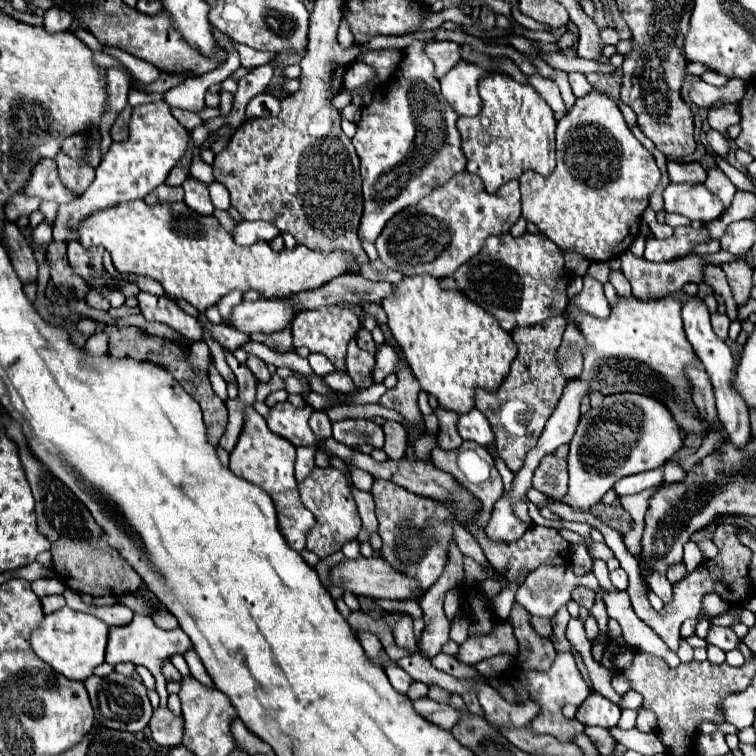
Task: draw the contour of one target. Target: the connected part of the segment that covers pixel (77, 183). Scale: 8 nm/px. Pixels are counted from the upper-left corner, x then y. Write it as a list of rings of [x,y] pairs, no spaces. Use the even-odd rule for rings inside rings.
[[[59,152],[55,156],[55,162],[59,166],[61,182],[65,184],[65,188],[69,192],[73,192],[77,196],[83,194],[89,188],[89,184],[93,182],[93,178],[95,178],[95,170],[89,164],[81,162],[81,160],[73,160],[73,158]]]

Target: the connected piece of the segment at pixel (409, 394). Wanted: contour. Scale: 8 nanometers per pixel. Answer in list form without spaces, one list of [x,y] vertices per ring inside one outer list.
[[[389,334],[385,338],[391,338],[391,344],[393,348],[397,348],[397,358],[399,358],[399,366],[395,368],[395,376],[397,376],[397,386],[389,392],[385,392],[385,396],[379,400],[383,406],[391,408],[391,410],[397,410],[399,414],[403,414],[407,418],[407,422],[411,424],[411,432],[409,436],[415,438],[415,436],[421,436],[423,434],[423,418],[421,418],[421,410],[417,406],[417,394],[419,394],[419,382],[417,378],[413,376],[411,368],[407,366],[405,358],[401,356],[399,352],[399,344],[395,342],[395,338]]]

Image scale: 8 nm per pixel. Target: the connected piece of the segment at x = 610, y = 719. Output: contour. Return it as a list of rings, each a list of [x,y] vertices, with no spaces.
[[[591,692],[585,702],[577,708],[577,720],[585,726],[603,726],[603,728],[611,728],[617,726],[621,716],[619,706],[615,706],[613,702],[609,702],[607,698],[603,698],[597,692]]]

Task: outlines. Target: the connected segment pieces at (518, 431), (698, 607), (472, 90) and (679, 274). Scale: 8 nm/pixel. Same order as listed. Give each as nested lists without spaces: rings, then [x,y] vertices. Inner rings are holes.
[[[565,316],[549,318],[541,324],[535,324],[533,328],[515,328],[511,336],[517,342],[518,352],[511,364],[509,376],[503,380],[495,394],[485,390],[477,392],[475,408],[481,410],[491,422],[497,452],[511,472],[521,470],[525,454],[537,444],[539,434],[547,418],[553,414],[553,408],[557,406],[557,400],[561,398],[561,392],[567,384],[557,364],[557,348],[563,340],[563,332]]]
[[[534,488],[529,489],[527,497],[530,502],[534,503],[539,508],[547,507],[551,512],[555,512],[557,516],[561,516],[563,520],[569,520],[569,522],[587,522],[587,524],[591,524],[593,528],[597,528],[597,530],[603,534],[605,544],[613,550],[613,554],[615,554],[617,560],[621,562],[621,568],[629,574],[629,588],[627,588],[627,592],[629,592],[629,596],[631,596],[635,614],[637,614],[653,632],[657,632],[659,638],[661,638],[661,640],[667,644],[667,648],[673,650],[673,652],[677,652],[677,648],[679,648],[679,628],[681,628],[681,624],[683,624],[687,618],[698,617],[698,619],[704,618],[705,620],[711,621],[710,617],[702,615],[702,600],[705,594],[715,592],[715,594],[719,594],[719,596],[721,596],[725,602],[729,602],[729,604],[739,604],[739,600],[747,600],[747,596],[751,594],[749,570],[747,570],[747,562],[751,560],[751,550],[739,542],[737,532],[735,532],[733,524],[729,524],[729,522],[719,524],[717,530],[715,530],[715,534],[713,534],[713,542],[717,544],[717,548],[719,548],[721,554],[719,554],[717,558],[713,558],[713,560],[705,560],[693,574],[689,574],[689,576],[685,576],[681,582],[677,582],[677,584],[673,586],[673,602],[667,604],[661,612],[655,612],[655,610],[651,608],[649,600],[645,598],[643,584],[641,584],[643,580],[641,580],[641,576],[639,576],[639,564],[637,564],[637,560],[627,552],[627,548],[625,548],[625,544],[623,544],[623,538],[621,538],[621,534],[619,534],[617,530],[613,530],[611,526],[607,526],[607,524],[603,524],[601,520],[597,520],[595,516],[591,516],[591,512],[575,512],[573,508],[563,506],[563,504],[557,504],[557,501],[546,497]]]
[[[459,60],[441,78],[441,92],[449,102],[449,106],[457,112],[457,116],[477,116],[477,112],[481,112],[481,98],[477,92],[477,84],[481,78],[493,72],[501,72],[501,70],[483,68],[479,64]]]
[[[629,250],[621,254],[621,270],[625,274],[625,278],[629,280],[631,288],[633,288],[633,296],[641,298],[641,300],[647,300],[647,298],[663,298],[667,294],[677,294],[681,292],[681,288],[687,284],[687,282],[701,282],[703,278],[703,266],[713,262],[713,264],[721,264],[721,262],[729,262],[737,256],[731,256],[729,252],[717,252],[717,254],[711,254],[711,256],[697,256],[697,254],[689,254],[689,256],[681,256],[681,260],[673,260],[673,262],[665,262],[665,264],[653,264],[653,262],[647,262],[647,260],[641,260],[641,258],[635,258]]]

